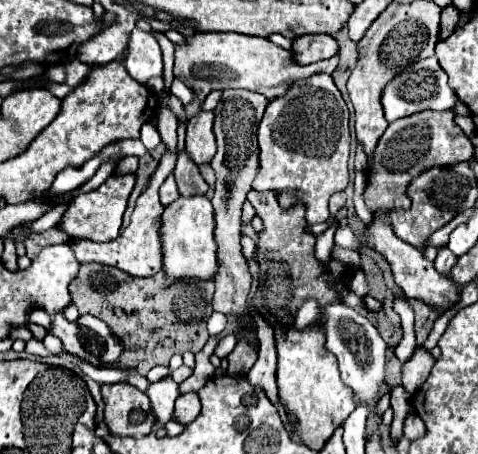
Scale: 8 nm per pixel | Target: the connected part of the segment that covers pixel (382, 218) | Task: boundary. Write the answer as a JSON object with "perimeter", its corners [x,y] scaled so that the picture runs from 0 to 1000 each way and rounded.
{"perimeter":[[[789,467],[785,471],[785,489],[772,498],[768,507],[768,537],[780,542],[789,555],[797,555],[814,586],[818,586],[818,599],[822,599],[822,612],[831,621],[831,630],[839,630],[839,639],[856,652],[856,656],[877,656],[885,665],[893,665],[897,674],[914,678],[914,683],[935,683],[939,674],[948,674],[956,661],[960,661],[960,643],[948,626],[948,617],[923,608],[910,590],[906,590],[906,577],[897,577],[877,551],[868,551],[860,537],[835,529],[818,498],[810,493],[810,471],[801,467]]]}

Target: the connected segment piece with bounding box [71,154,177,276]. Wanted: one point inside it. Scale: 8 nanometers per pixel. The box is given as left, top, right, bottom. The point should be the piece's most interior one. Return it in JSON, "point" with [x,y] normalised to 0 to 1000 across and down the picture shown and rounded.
{"point":[287,551]}

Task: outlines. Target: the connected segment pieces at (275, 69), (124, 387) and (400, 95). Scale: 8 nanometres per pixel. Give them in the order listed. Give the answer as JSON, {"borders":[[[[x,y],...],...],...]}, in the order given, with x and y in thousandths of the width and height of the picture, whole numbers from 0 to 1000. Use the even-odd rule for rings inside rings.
{"borders":[[[[425,70],[387,79],[391,97],[366,97],[366,167],[387,181],[404,207],[425,225],[441,198],[471,194],[517,194],[550,207],[559,220],[592,211],[609,185],[626,172],[642,172],[659,159],[692,163],[705,150],[709,119],[684,132],[667,132],[646,145],[626,145],[609,132],[609,115],[575,101],[559,84],[500,79],[496,70]]],[[[215,846],[215,881],[220,881],[220,930],[236,960],[291,960],[324,947],[324,912],[316,907],[316,890],[308,868],[287,859],[274,846]],[[274,907],[303,907],[299,930],[278,930]]],[[[910,123],[889,128],[889,132],[872,132],[868,141],[851,145],[835,167],[826,167],[801,198],[801,242],[805,242],[805,260],[814,269],[831,264],[831,260],[847,260],[885,242],[944,242],[956,225],[952,203],[935,189],[935,163],[923,154],[918,137]]]]}

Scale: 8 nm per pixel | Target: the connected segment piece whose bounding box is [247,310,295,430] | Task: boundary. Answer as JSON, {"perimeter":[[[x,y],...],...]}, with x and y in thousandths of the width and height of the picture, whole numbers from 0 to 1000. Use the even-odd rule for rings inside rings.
{"perimeter":[[[525,683],[529,692],[529,714],[538,727],[538,744],[546,758],[546,775],[542,775],[542,793],[533,797],[533,806],[517,819],[517,837],[546,855],[550,863],[559,863],[559,877],[575,890],[575,899],[588,912],[588,925],[596,934],[596,943],[613,947],[617,930],[609,925],[605,907],[596,903],[596,894],[584,881],[584,855],[579,855],[579,837],[575,837],[575,811],[579,811],[579,780],[575,780],[575,744],[571,744],[571,722],[559,705],[550,705],[533,683]]]}

